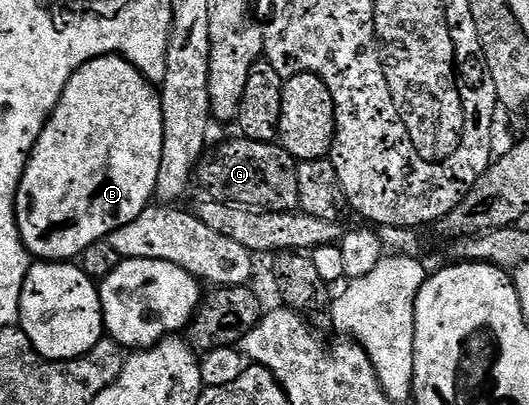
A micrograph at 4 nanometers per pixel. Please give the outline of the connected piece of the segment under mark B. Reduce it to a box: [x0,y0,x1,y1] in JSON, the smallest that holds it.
[16,55,164,261]

